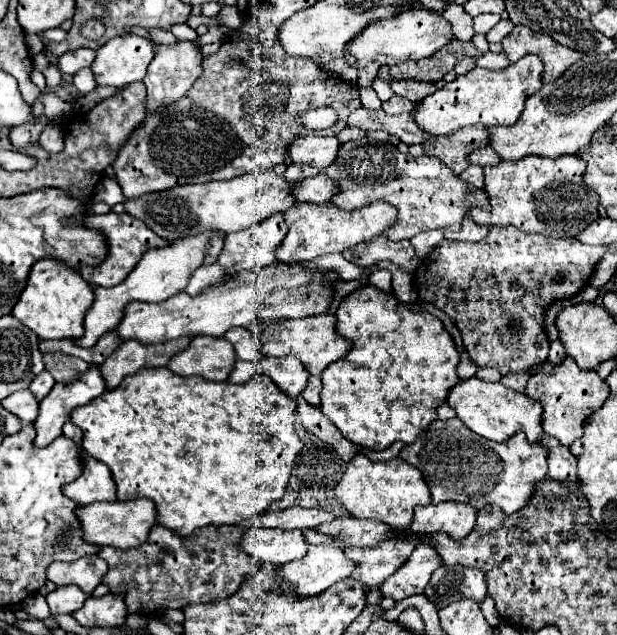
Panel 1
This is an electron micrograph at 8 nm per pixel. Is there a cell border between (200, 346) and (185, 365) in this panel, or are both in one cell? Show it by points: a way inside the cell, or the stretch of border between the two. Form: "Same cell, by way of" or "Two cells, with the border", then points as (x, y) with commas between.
Same cell, by way of (191, 353)

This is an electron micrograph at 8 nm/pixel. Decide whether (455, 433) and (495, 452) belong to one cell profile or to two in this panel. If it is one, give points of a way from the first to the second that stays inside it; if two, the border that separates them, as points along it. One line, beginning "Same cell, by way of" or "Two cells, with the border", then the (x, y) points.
Same cell, by way of (475, 446)

